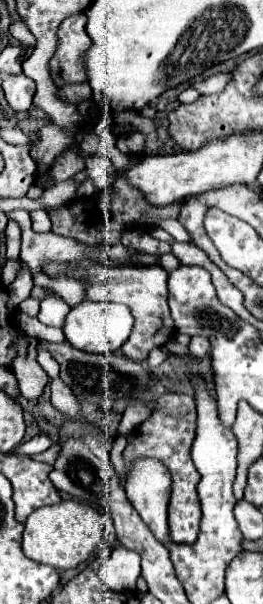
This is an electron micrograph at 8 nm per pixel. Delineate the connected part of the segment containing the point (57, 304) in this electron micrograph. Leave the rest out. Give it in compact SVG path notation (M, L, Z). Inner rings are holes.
M49 296L49 298L41 300L41 310L39 310L39 316L37 316L37 318L39 318L43 324L47 324L47 326L57 326L57 328L61 328L67 312L69 312L69 306L67 306L61 298Z

